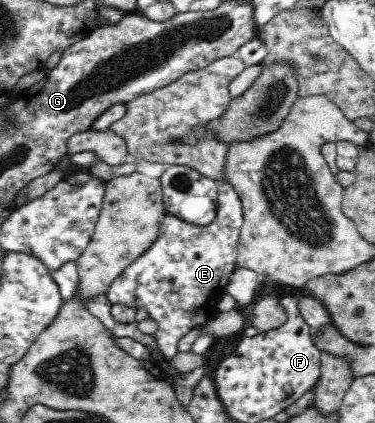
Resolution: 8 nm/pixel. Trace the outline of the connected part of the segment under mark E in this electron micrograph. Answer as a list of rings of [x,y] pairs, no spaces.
[[[218,182],[218,194],[215,216],[204,225],[189,223],[177,215],[167,214],[161,220],[161,230],[156,244],[151,246],[144,256],[135,260],[134,264],[125,268],[125,272],[111,284],[105,296],[114,307],[125,306],[127,310],[144,309],[150,317],[157,320],[158,329],[155,336],[158,348],[163,352],[163,359],[173,358],[177,352],[178,341],[191,329],[207,324],[219,312],[218,296],[225,290],[228,276],[235,270],[237,240],[239,240],[240,224],[243,222],[240,198],[233,187],[225,182]]]

